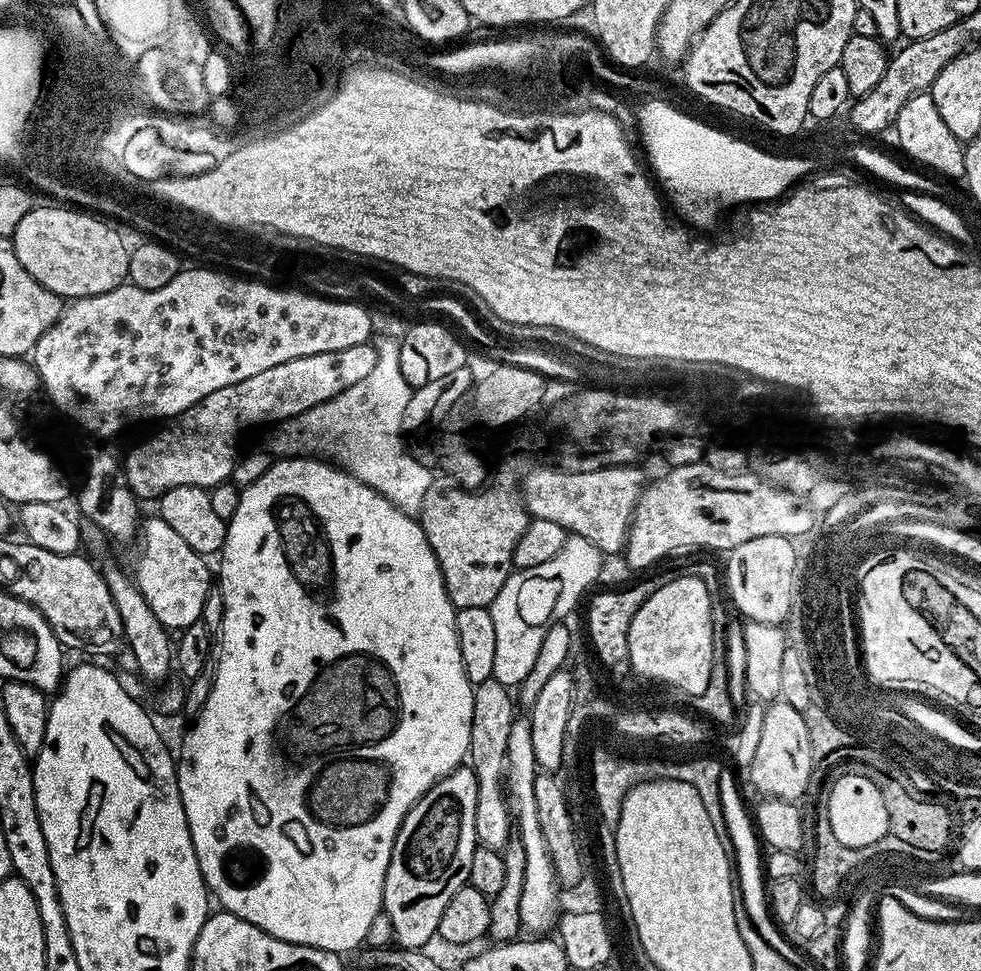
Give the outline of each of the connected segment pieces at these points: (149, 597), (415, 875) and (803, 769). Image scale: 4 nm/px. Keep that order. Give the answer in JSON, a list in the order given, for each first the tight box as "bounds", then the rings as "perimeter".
[{"bounds":[134,518,214,630],"perimeter":[[[153,518],[148,525],[146,524],[142,528],[142,536],[144,532],[144,553],[141,554],[140,561],[136,564],[136,572],[134,571],[136,584],[140,587],[140,593],[146,598],[150,610],[154,610],[158,622],[162,622],[165,628],[169,630],[189,628],[194,621],[204,616],[208,593],[214,588],[213,569],[211,572],[208,569],[209,561],[194,550],[190,550],[190,546],[186,546],[183,538],[174,530],[170,530],[170,526],[166,526],[164,520]]]},{"bounds":[383,766,478,949],"perimeter":[[[457,766],[452,769],[450,774],[446,774],[441,780],[436,781],[430,786],[430,790],[426,790],[426,794],[422,794],[422,798],[418,798],[414,802],[414,806],[410,806],[410,810],[406,814],[406,818],[402,818],[402,824],[398,826],[398,834],[394,838],[394,850],[390,854],[390,866],[386,870],[386,882],[384,883],[384,907],[383,912],[388,916],[388,921],[392,924],[392,940],[399,947],[408,949],[427,949],[428,943],[431,942],[432,936],[438,933],[438,922],[442,922],[442,910],[446,910],[447,903],[450,898],[454,898],[454,894],[458,894],[458,890],[462,890],[468,884],[470,878],[470,861],[474,858],[474,850],[477,848],[476,831],[474,830],[474,810],[478,806],[478,782],[476,776],[472,773],[471,767]]]},{"bounds":[746,698,812,801],"perimeter":[[[782,698],[769,703],[764,710],[762,738],[758,738],[758,750],[754,750],[754,762],[746,769],[746,776],[761,792],[761,797],[774,800],[799,801],[799,796],[812,780],[812,759],[810,730],[806,730],[803,712],[794,710]]]}]

